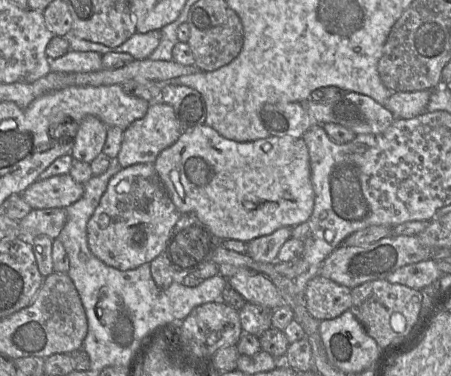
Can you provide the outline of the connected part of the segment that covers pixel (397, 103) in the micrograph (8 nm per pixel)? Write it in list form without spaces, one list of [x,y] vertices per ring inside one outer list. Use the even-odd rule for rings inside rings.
[[[432,89],[419,91],[396,91],[387,100],[387,107],[396,119],[409,119],[426,111]]]

